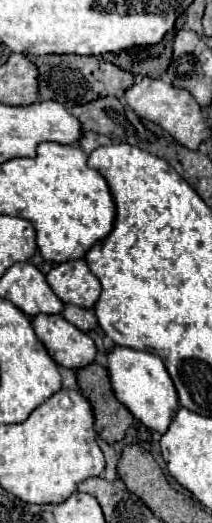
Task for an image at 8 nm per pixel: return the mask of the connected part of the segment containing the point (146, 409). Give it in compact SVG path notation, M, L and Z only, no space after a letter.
M115 347L109 355L109 377L111 385L115 389L115 397L137 417L145 427L165 433L175 419L175 413L179 411L179 397L175 393L175 385L165 371L163 359L149 353L149 351L137 351L129 347Z

